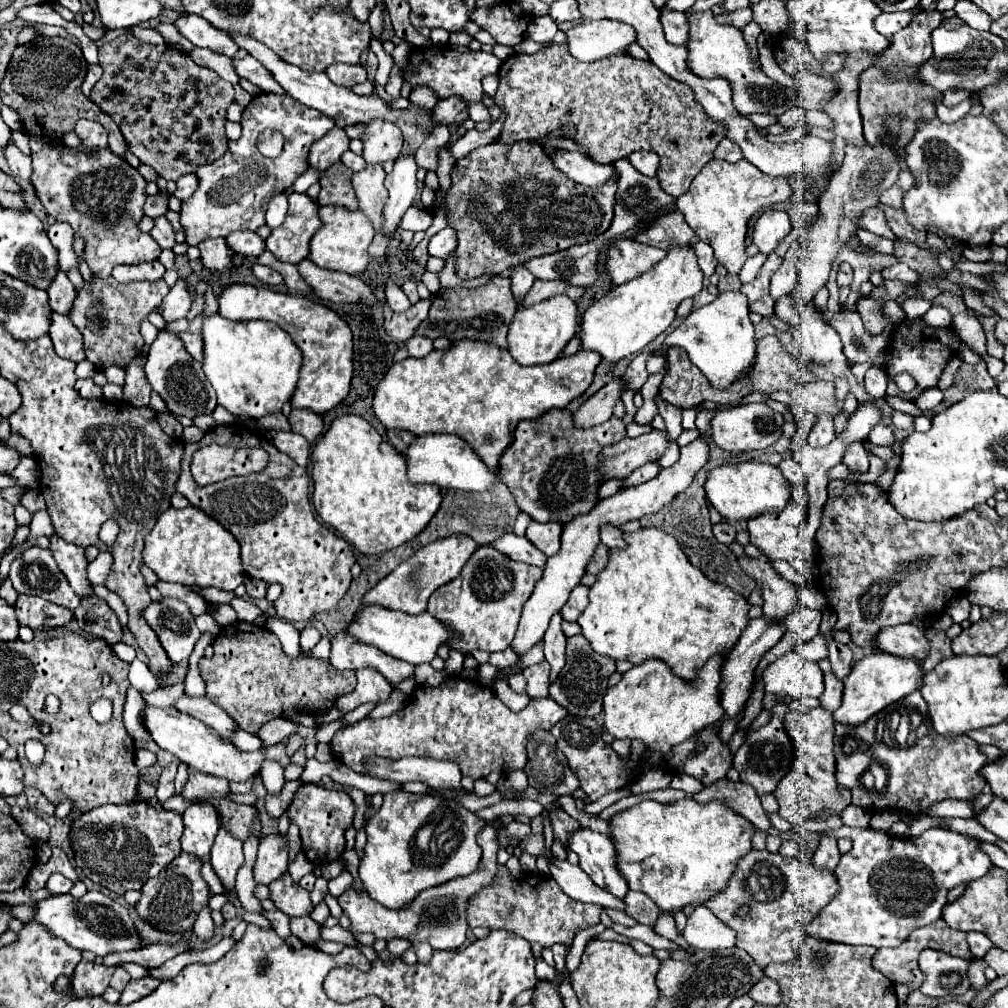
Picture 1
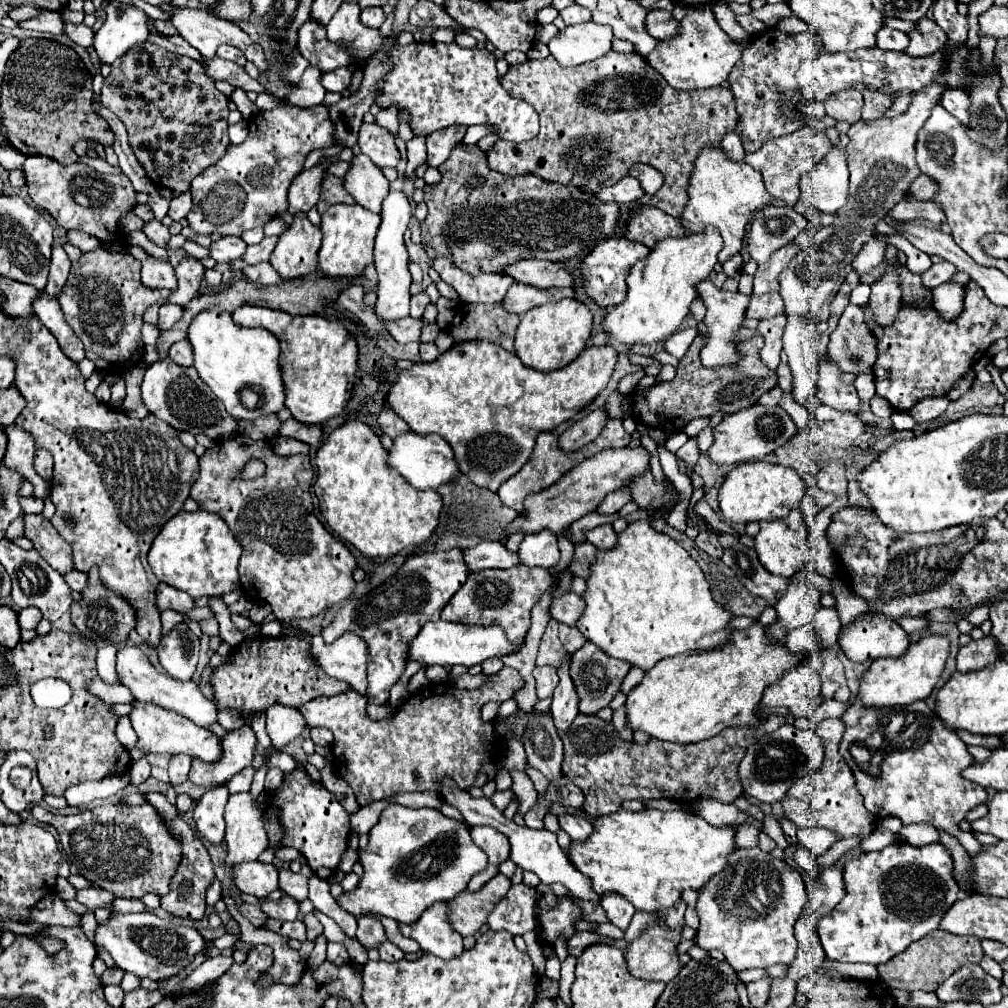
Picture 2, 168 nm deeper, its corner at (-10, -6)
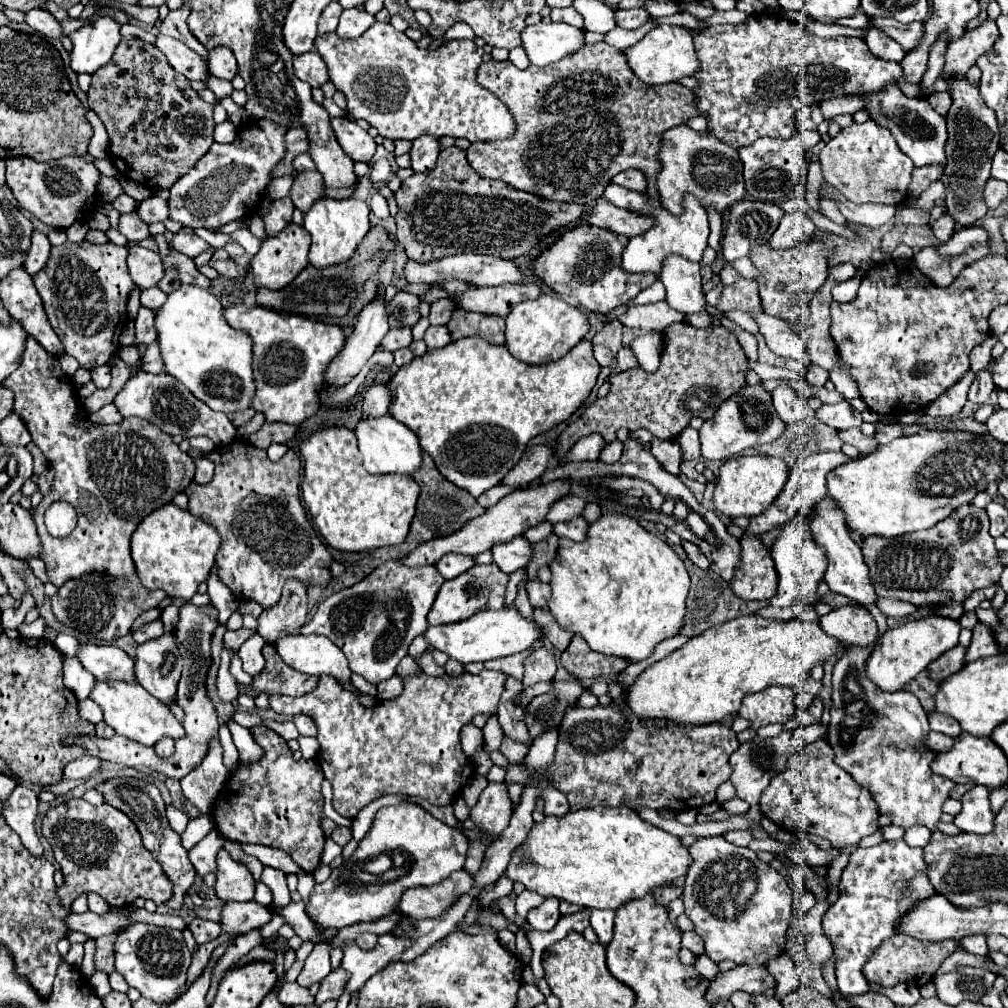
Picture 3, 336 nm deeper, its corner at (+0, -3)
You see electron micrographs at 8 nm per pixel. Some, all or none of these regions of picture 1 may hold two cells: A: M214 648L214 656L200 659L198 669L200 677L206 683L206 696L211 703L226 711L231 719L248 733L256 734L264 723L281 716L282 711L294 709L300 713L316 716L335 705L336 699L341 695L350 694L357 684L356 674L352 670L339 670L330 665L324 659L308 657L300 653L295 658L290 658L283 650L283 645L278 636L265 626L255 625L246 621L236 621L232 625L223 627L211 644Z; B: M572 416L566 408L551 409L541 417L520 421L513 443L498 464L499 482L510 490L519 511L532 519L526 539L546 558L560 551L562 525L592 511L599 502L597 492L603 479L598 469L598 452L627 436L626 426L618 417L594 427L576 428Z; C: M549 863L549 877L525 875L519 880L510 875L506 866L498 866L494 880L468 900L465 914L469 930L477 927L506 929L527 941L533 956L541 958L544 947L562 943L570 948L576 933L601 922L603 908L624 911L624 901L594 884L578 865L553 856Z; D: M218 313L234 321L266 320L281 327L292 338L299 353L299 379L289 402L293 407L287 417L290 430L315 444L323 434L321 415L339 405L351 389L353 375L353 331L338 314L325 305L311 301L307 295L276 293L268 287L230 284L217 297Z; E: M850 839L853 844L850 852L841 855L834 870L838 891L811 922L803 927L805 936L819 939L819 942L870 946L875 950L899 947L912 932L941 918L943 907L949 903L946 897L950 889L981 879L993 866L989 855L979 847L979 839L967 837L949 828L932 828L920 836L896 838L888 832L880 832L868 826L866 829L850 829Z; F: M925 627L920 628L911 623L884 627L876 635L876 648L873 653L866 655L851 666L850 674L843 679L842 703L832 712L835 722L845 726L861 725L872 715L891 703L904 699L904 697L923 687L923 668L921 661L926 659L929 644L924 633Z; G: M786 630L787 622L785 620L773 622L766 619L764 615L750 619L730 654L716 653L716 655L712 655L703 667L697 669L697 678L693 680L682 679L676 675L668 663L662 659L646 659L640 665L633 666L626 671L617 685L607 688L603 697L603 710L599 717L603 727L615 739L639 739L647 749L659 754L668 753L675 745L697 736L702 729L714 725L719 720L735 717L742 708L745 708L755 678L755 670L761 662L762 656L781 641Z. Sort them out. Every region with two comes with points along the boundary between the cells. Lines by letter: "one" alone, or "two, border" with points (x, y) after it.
A: one
B: two, border (532, 520), (542, 522), (553, 521), (561, 525)
C: two, border (550, 875), (559, 888), (570, 897), (586, 903), (598, 904), (602, 908)
D: two, border (293, 408), (307, 408), (320, 416)
E: one
F: two, border (877, 650), (889, 652), (896, 656), (915, 657), (920, 661)
G: two, border (726, 655), (722, 663), (720, 681), (718, 683), (720, 704), (724, 712), (723, 718)

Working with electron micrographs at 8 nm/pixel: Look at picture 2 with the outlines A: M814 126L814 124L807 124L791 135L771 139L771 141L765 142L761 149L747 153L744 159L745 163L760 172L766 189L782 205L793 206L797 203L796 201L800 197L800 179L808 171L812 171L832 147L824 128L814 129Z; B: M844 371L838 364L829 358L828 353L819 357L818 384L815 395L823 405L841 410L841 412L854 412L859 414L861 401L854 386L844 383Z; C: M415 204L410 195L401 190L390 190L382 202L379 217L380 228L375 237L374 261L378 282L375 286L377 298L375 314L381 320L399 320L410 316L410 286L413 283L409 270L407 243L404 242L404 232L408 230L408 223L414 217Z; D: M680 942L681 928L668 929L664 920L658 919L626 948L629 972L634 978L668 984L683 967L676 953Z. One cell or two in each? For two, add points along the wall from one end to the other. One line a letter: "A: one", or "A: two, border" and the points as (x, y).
A: one
B: one
C: one
D: one

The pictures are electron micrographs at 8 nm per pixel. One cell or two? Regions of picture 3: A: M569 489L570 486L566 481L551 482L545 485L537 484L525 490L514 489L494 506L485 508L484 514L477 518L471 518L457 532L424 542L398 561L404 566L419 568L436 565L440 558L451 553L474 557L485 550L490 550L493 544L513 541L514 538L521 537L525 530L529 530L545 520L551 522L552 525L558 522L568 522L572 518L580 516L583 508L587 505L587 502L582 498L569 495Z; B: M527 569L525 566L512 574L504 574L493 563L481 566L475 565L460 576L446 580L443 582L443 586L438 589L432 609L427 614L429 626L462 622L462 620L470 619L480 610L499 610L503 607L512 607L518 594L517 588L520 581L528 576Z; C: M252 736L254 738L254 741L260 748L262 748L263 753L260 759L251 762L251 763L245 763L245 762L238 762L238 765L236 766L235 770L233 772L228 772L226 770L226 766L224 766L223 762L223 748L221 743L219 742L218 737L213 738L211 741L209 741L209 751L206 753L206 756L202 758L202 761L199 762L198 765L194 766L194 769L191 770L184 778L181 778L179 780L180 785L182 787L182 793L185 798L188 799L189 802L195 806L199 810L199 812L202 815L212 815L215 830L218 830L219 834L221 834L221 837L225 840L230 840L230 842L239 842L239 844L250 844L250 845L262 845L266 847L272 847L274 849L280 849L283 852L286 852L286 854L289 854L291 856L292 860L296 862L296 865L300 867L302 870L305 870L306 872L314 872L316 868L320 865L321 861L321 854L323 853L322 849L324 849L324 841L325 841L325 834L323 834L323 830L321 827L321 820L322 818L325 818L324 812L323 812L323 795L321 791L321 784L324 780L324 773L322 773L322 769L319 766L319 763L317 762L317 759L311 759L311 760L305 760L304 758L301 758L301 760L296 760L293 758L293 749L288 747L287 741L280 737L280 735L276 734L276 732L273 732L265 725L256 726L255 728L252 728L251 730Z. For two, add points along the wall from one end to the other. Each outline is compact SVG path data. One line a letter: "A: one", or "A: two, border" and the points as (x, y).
A: two, border (568, 495), (566, 494), (559, 498), (547, 510), (545, 514), (546, 519)
B: two, border (509, 574), (503, 594), (504, 606)
C: two, border (229, 774), (215, 796), (210, 808), (211, 814)

